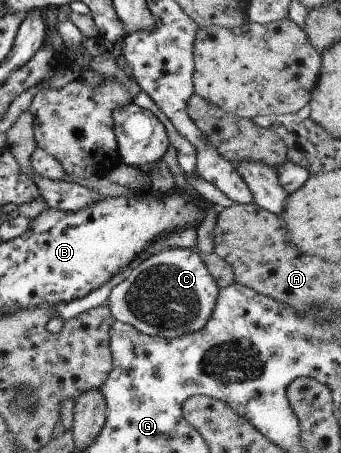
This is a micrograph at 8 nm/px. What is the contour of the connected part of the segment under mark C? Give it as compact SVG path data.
M169 248L145 258L131 268L123 281L111 289L103 304L107 305L107 309L118 322L129 324L137 331L151 337L155 335L163 339L173 339L184 333L203 329L215 307L219 289L220 287L215 285L215 281L207 273L200 253L195 248Z

